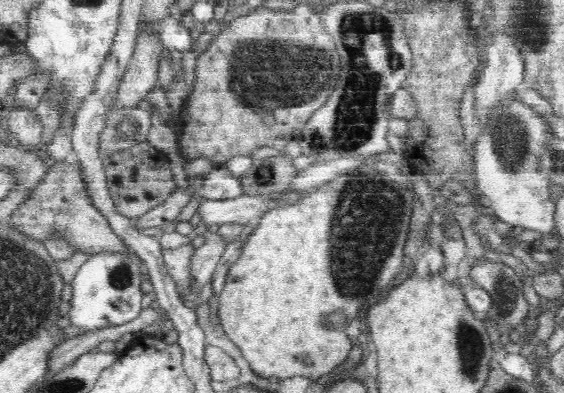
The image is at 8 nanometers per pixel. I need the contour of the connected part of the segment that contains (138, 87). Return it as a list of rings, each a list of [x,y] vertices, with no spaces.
[[[141,35],[136,40],[126,73],[117,83],[112,109],[137,107],[141,100],[146,99],[147,93],[158,85],[163,46],[155,41],[155,37],[147,35]]]

